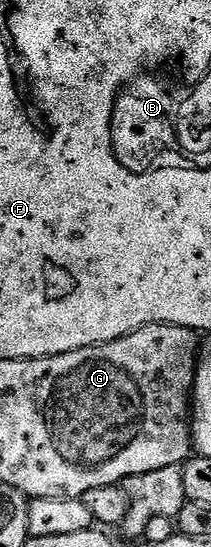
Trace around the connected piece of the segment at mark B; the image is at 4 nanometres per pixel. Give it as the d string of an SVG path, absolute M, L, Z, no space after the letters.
M177 52L162 60L154 60L154 64L142 64L138 72L118 84L114 100L110 100L110 160L114 160L114 164L126 172L126 176L142 180L142 176L162 176L162 172L182 172L187 167L182 160L183 149L176 139L176 125L178 107L188 98L195 84L186 76L186 68L180 62L181 56L182 52Z

